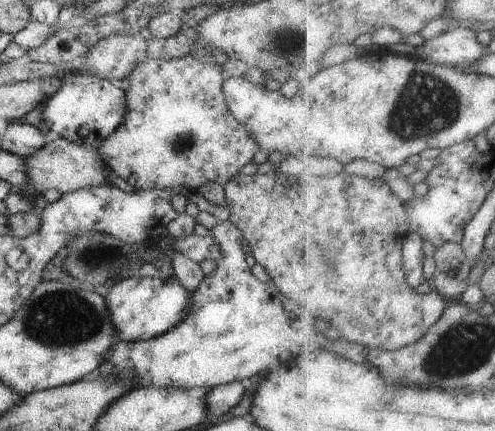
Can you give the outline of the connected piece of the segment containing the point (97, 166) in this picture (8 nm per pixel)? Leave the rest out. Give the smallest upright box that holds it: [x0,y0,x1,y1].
[23,136,111,194]

